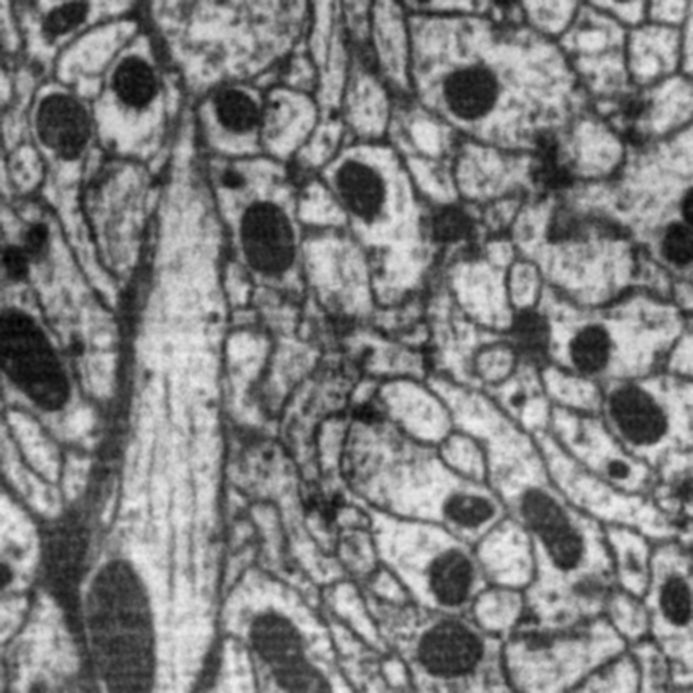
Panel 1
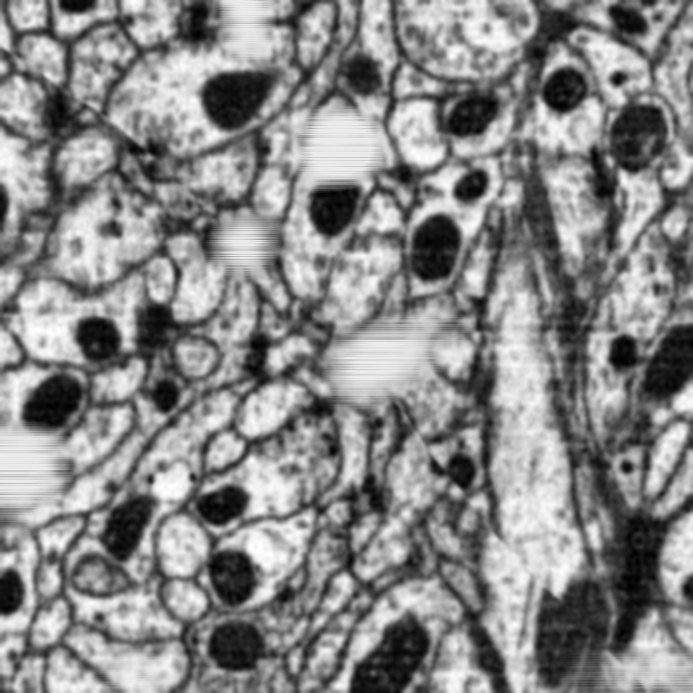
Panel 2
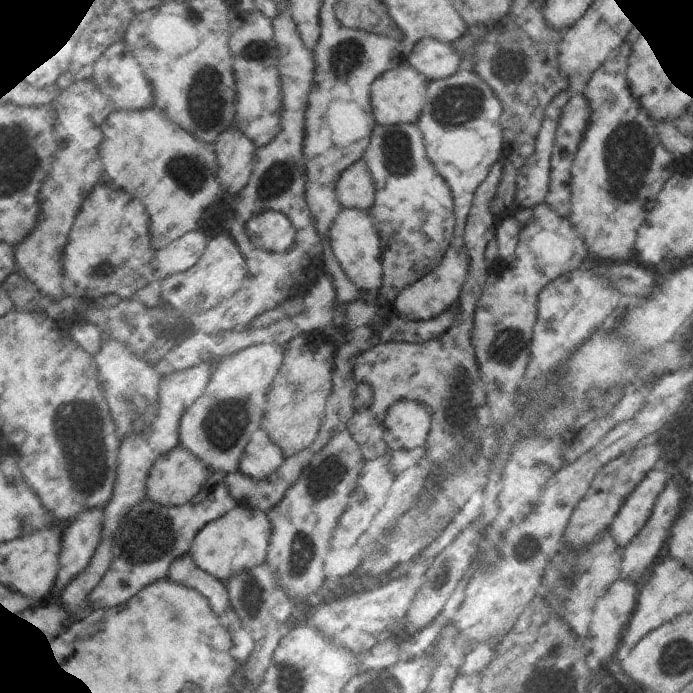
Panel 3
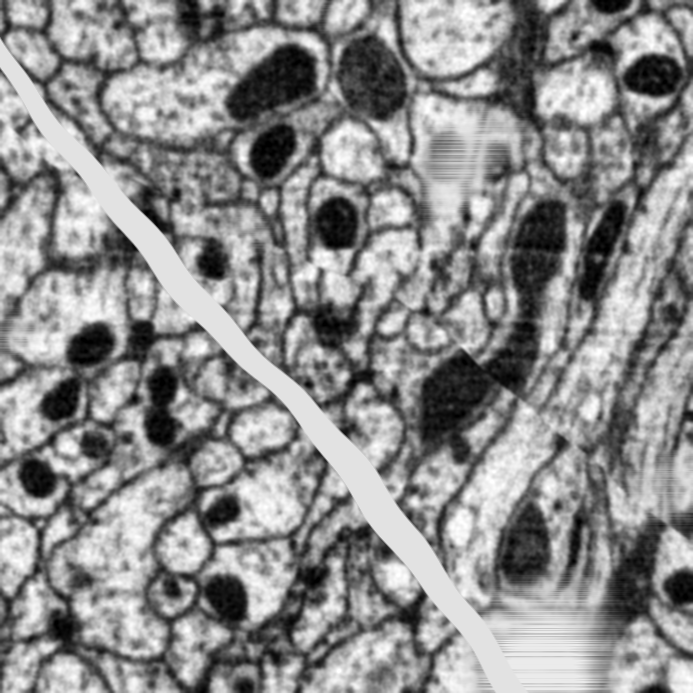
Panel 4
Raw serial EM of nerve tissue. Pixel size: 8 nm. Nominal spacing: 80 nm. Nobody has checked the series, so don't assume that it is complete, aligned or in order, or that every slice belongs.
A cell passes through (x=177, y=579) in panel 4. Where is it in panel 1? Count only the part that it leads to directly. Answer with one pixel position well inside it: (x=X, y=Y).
(x=498, y=611)

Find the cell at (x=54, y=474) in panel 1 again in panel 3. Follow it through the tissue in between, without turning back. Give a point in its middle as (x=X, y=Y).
(x=632, y=514)

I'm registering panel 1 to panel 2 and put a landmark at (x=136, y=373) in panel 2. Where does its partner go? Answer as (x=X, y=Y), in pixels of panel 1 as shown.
(x=549, y=380)

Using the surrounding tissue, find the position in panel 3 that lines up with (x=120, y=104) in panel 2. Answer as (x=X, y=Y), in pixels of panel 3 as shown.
(x=6, y=339)

